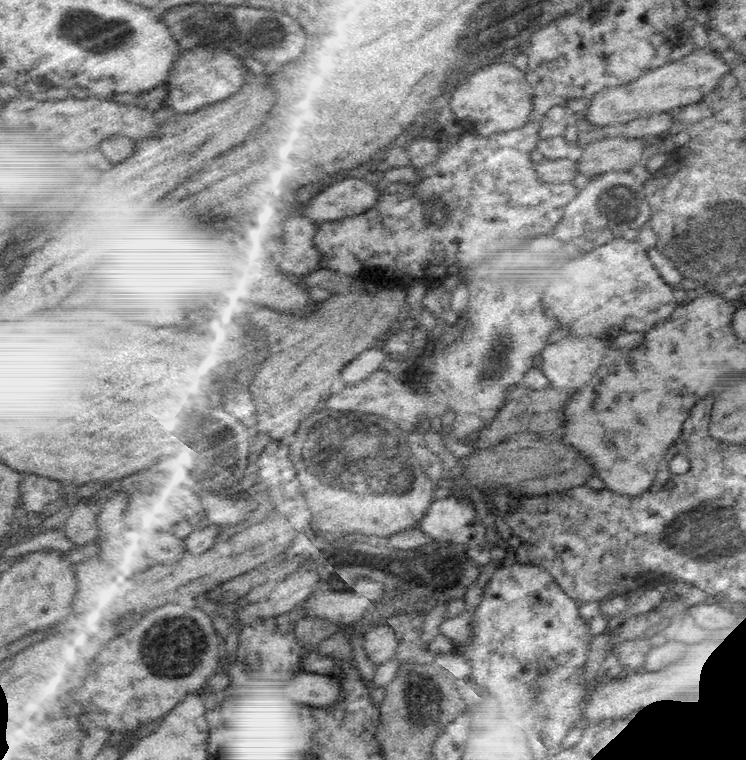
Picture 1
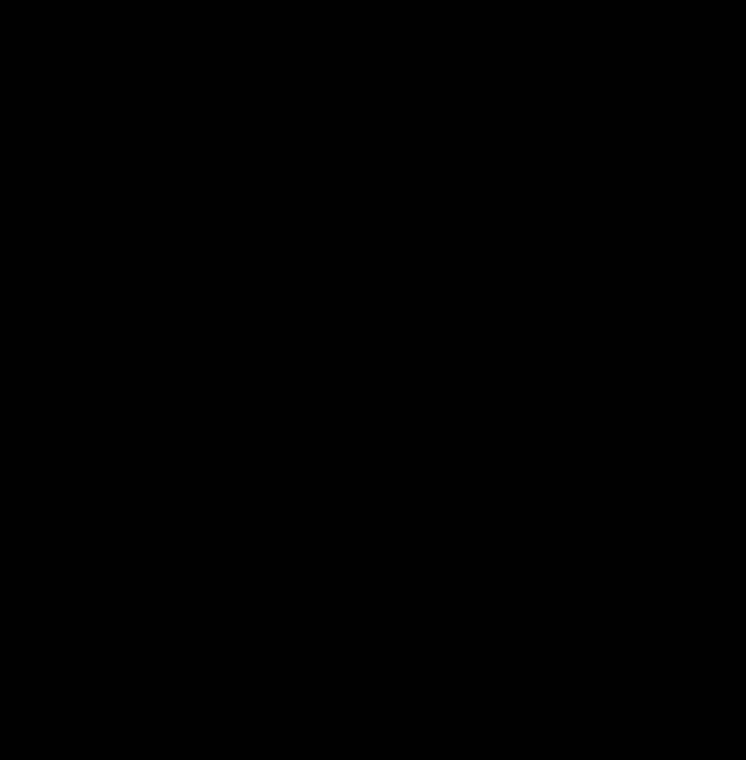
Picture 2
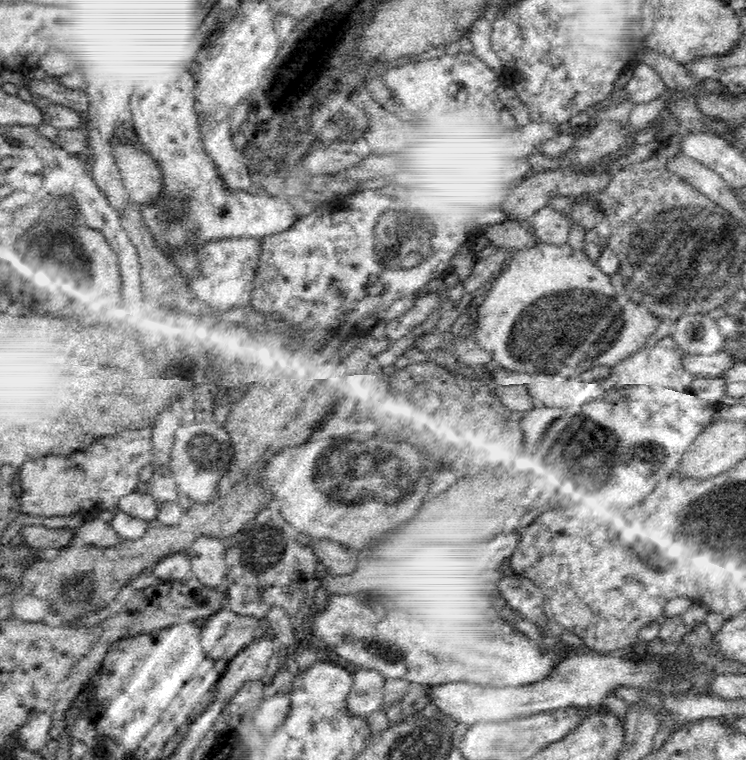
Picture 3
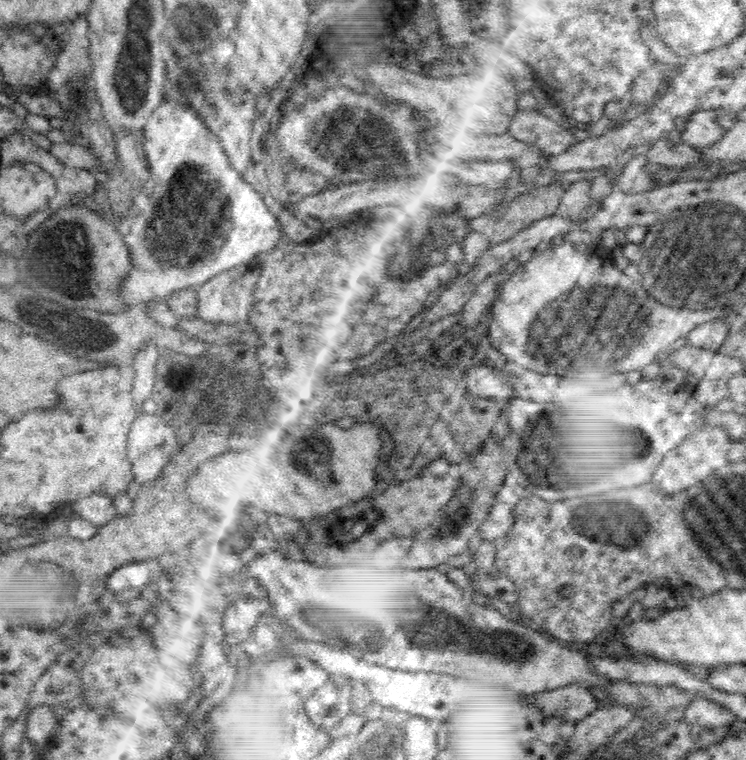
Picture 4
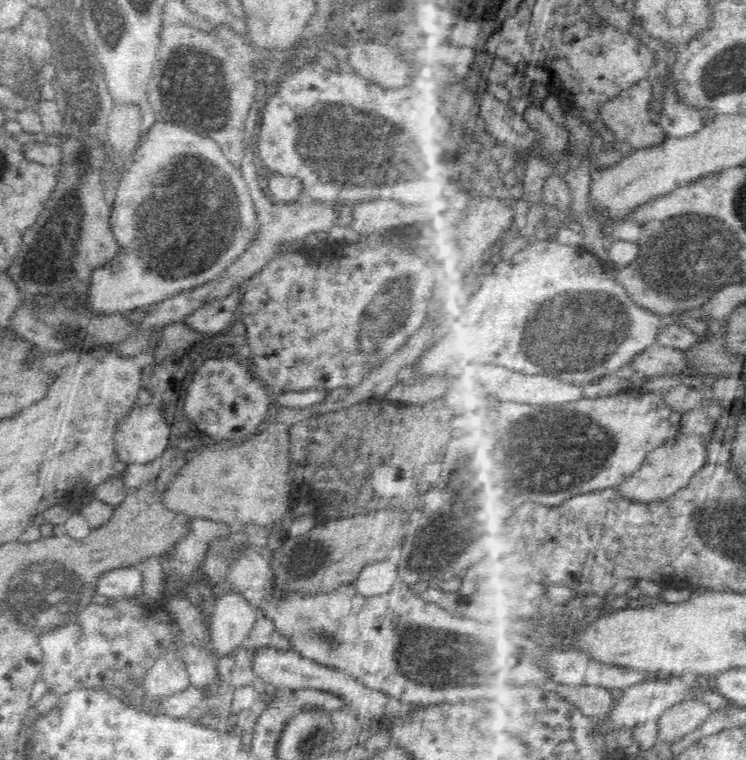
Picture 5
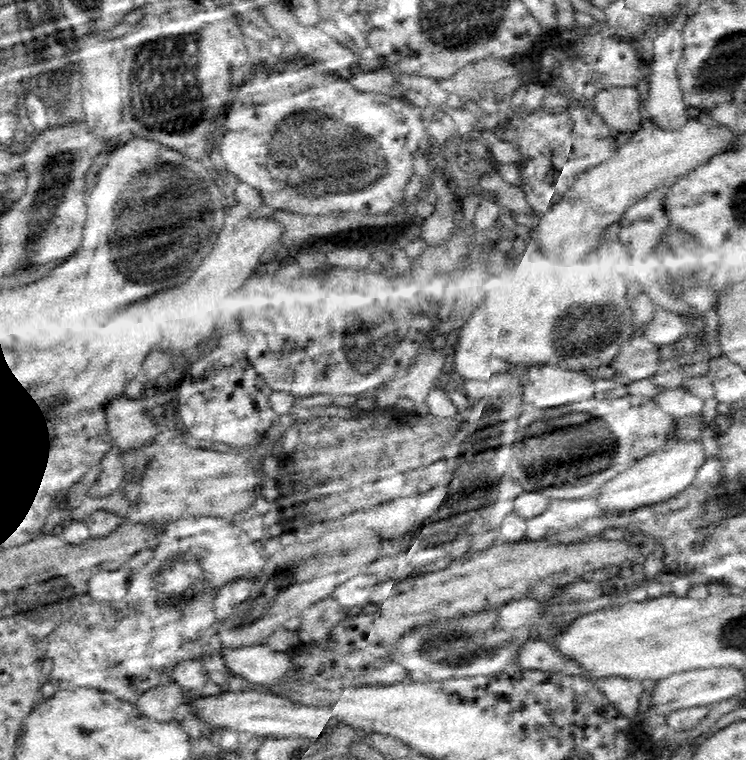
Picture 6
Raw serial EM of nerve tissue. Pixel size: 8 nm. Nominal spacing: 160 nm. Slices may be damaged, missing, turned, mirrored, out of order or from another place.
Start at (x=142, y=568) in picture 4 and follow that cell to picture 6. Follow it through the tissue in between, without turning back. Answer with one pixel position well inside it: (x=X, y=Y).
(x=107, y=587)

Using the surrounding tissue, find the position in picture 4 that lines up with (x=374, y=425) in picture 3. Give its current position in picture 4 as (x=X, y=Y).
(x=351, y=413)

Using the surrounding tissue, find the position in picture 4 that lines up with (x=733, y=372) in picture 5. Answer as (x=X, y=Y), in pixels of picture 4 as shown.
(x=739, y=372)

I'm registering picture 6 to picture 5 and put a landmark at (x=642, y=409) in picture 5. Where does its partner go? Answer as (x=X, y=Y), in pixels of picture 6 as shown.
(x=660, y=405)

